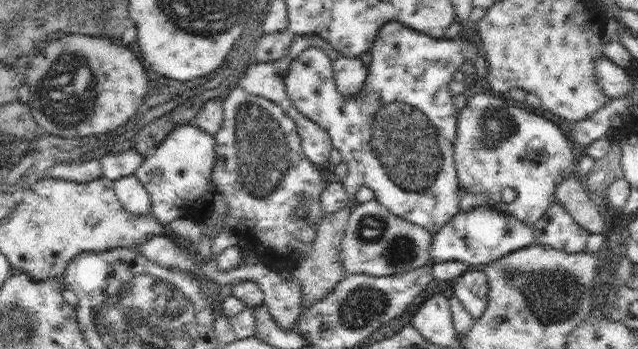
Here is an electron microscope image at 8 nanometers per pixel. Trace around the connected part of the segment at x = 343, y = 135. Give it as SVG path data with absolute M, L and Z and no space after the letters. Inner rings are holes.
M389 21L381 27L375 38L373 47L370 49L372 62L368 65L368 76L366 77L364 86L359 93L350 95L349 97L343 97L342 93L339 93L338 87L334 82L334 71L332 70L331 58L325 51L319 48L309 47L301 51L300 54L297 54L297 57L287 68L287 75L284 79L286 93L290 97L290 103L305 115L305 117L308 117L311 121L317 122L317 125L320 125L330 136L333 147L339 150L339 153L343 157L343 162L347 164L349 168L347 177L341 180L349 198L351 198L351 195L357 193L361 185L367 185L367 187L373 190L375 200L387 208L387 210L391 211L391 214L397 215L397 217L405 219L415 225L424 227L432 234L436 234L447 222L451 222L457 213L460 213L462 191L456 175L454 159L454 143L457 135L456 125L458 113L455 107L450 106L447 102L447 89L453 74L458 69L461 69L461 65L468 59L472 60L473 63L473 59L480 53L479 43L475 37L474 40L472 38L465 39L462 36L452 40L435 39L430 35L411 29L399 21Z

